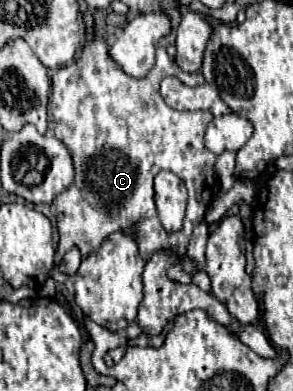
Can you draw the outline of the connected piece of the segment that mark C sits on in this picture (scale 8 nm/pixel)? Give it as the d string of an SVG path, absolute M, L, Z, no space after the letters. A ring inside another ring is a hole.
M95 34L83 48L79 60L63 66L61 70L55 72L53 76L53 86L51 86L51 116L53 116L53 132L55 138L61 140L75 162L75 182L71 190L65 190L55 198L57 206L57 230L59 230L59 248L57 248L54 262L58 264L58 258L63 258L67 248L81 248L83 258L89 252L95 252L101 242L115 230L125 230L127 226L135 224L137 226L137 244L139 252L145 260L149 260L153 254L161 250L171 250L177 258L185 256L187 244L191 238L193 228L203 220L209 202L213 196L219 192L219 182L215 176L215 162L217 156L205 148L205 132L207 126L213 120L211 112L177 112L171 110L161 94L159 94L159 82L165 76L175 76L185 84L201 86L205 84L205 78L201 72L187 74L185 70L179 70L177 64L173 64L167 56L167 46L159 44L157 54L155 54L155 64L143 78L131 78L125 74L115 60L109 54L109 42L105 36ZM161 170L171 170L177 174L189 192L189 202L187 202L187 216L183 222L183 228L171 236L165 236L165 230L159 222L155 200L153 200L153 178Z

